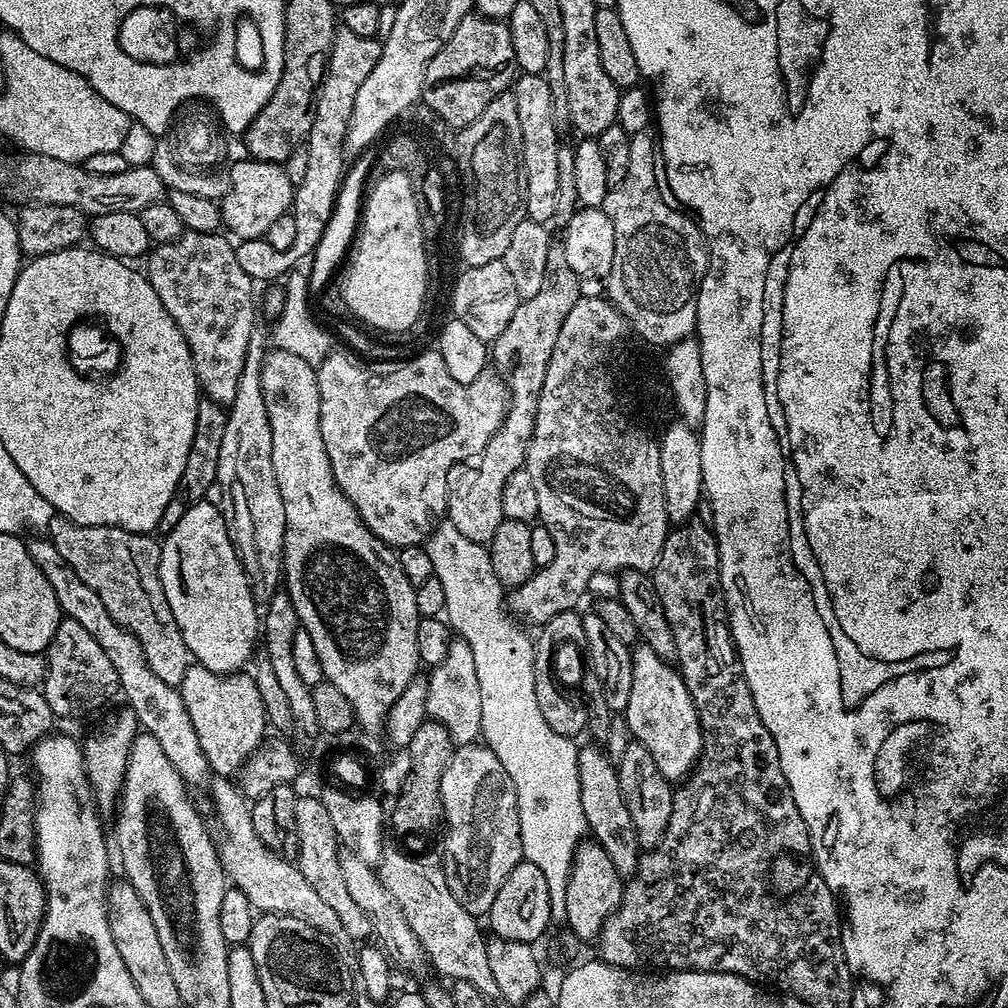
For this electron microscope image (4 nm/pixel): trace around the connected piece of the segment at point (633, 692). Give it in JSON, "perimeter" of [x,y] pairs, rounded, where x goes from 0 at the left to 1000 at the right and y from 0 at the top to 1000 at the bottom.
{"perimeter":[[[638,637],[627,643],[627,660],[629,661],[629,677],[625,680],[625,696],[617,707],[623,718],[626,733],[632,738],[641,740],[649,752],[649,760],[657,766],[665,776],[675,776],[690,761],[694,753],[694,745],[698,739],[698,728],[694,724],[694,713],[690,707],[688,696],[685,692],[685,685],[681,685],[681,677],[674,666],[666,658],[660,657],[645,645],[645,641]]]}

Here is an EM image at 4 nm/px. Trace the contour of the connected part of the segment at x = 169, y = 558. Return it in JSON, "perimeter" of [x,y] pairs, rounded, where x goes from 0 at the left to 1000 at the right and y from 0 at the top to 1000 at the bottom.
{"perimeter":[[[198,494],[188,499],[185,510],[181,510],[181,515],[177,517],[177,522],[169,526],[162,533],[159,540],[159,572],[161,573],[161,585],[165,589],[165,597],[169,597],[169,609],[173,609],[173,617],[177,617],[177,625],[181,625],[181,633],[185,637],[189,654],[195,659],[199,659],[204,665],[213,667],[237,667],[247,658],[251,648],[256,643],[256,632],[260,627],[260,611],[256,606],[256,597],[250,592],[250,586],[246,580],[246,574],[242,568],[242,563],[238,561],[238,555],[234,549],[234,543],[230,540],[230,535],[226,529],[226,518],[221,507],[218,508],[209,500],[209,495]]]}

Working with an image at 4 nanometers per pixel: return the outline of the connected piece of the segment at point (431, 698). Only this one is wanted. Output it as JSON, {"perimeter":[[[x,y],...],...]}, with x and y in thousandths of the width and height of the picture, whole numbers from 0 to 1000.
{"perimeter":[[[449,634],[445,649],[424,668],[424,713],[433,714],[448,729],[449,739],[471,738],[477,733],[478,687],[474,685],[474,669],[470,665],[470,649],[461,635]]]}

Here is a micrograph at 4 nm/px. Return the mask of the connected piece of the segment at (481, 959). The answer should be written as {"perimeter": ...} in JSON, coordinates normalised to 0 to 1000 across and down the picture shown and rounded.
{"perimeter":[[[389,839],[382,840],[377,850],[375,868],[379,879],[398,900],[403,915],[411,923],[424,955],[434,960],[445,973],[466,974],[482,990],[495,989],[496,983],[486,963],[486,950],[482,950],[482,929],[476,926],[473,910],[458,903],[454,891],[444,878],[444,870],[438,858],[412,853]]]}

